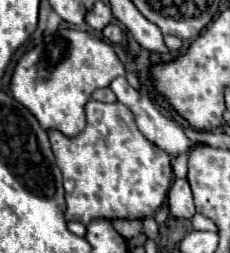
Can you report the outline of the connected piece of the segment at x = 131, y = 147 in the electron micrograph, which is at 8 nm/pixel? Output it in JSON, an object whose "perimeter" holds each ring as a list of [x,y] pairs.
{"perimeter":[[[89,101],[87,107],[87,125],[83,133],[77,137],[69,139],[59,131],[49,131],[49,141],[51,149],[57,159],[57,167],[63,173],[63,187],[65,187],[65,201],[67,201],[67,221],[81,221],[83,225],[89,225],[89,221],[97,219],[145,219],[153,217],[157,209],[163,205],[173,169],[169,163],[169,155],[159,149],[155,143],[143,137],[143,133],[137,129],[133,121],[133,113],[125,109],[121,103],[99,103],[99,101]]]}

